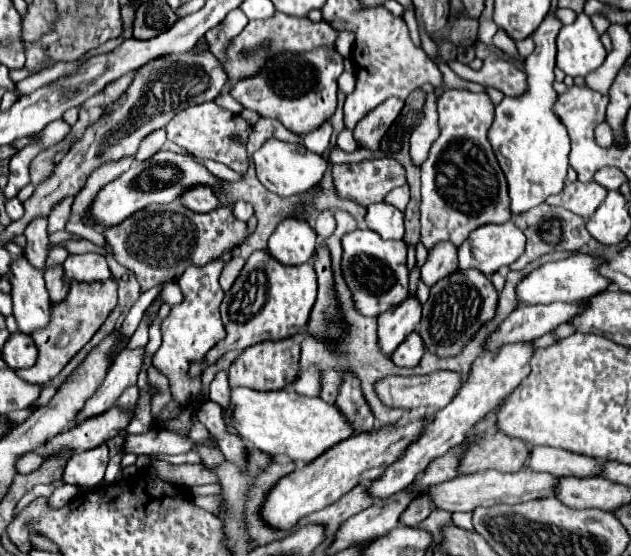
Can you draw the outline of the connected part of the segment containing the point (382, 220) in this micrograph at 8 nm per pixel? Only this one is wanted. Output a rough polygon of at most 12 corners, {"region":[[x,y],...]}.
{"region":[[392,204],[368,206],[366,226],[384,240],[404,238],[404,212]]}

